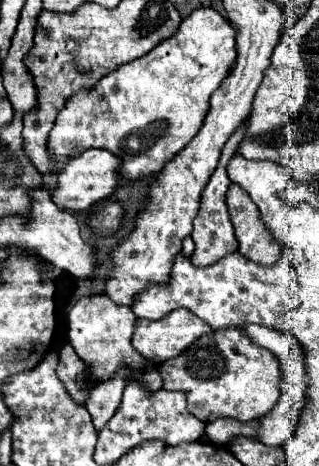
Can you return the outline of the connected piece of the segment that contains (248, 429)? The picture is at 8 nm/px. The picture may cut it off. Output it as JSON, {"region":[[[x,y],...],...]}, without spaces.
{"region":[[[216,419],[212,423],[206,423],[206,435],[212,443],[224,445],[228,443],[234,435],[246,435],[246,437],[256,437],[254,431],[258,429],[258,421],[250,423],[240,423],[234,419]]]}

